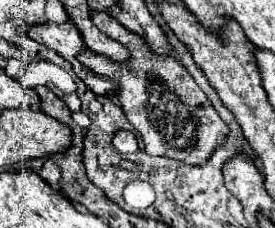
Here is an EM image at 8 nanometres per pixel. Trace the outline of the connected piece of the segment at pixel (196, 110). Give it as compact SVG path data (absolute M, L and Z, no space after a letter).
M92 16L92 20L106 36L118 40L130 50L130 60L124 64L112 64L110 60L104 60L104 56L96 56L96 52L86 50L80 54L80 62L88 70L100 76L108 76L120 84L118 100L128 122L140 132L146 144L146 152L192 166L204 166L216 148L226 140L228 126L212 108L210 100L188 74L188 70L172 56L152 56L144 40L140 40L140 36L134 32L128 32L112 16Z

